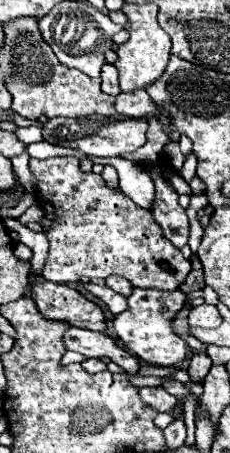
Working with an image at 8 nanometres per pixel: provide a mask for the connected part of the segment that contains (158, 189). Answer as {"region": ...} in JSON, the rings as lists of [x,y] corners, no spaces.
{"region":[[[149,168],[149,174],[155,182],[155,202],[151,208],[153,216],[157,224],[163,228],[165,238],[171,240],[177,248],[183,248],[189,238],[189,218],[185,214],[185,208],[179,206],[177,192],[161,176],[161,172]]]}

